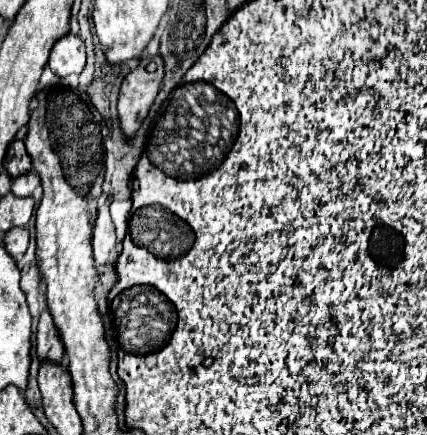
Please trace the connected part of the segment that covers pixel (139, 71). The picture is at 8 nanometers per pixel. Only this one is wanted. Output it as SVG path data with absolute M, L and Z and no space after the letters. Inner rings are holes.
M160 56L142 58L138 68L124 78L118 98L118 116L120 116L120 128L128 140L132 140L138 134L138 128L148 116L160 92L162 78L164 78L164 66Z

